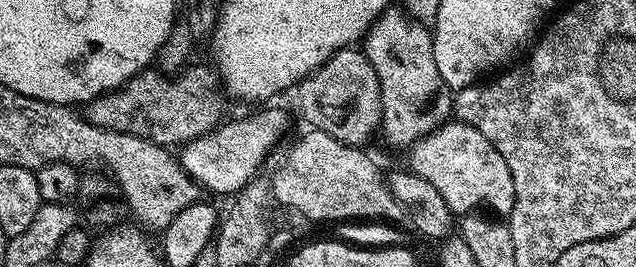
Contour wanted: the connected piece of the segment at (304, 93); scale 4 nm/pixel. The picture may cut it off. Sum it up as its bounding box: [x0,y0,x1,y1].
[295,46,381,148]

